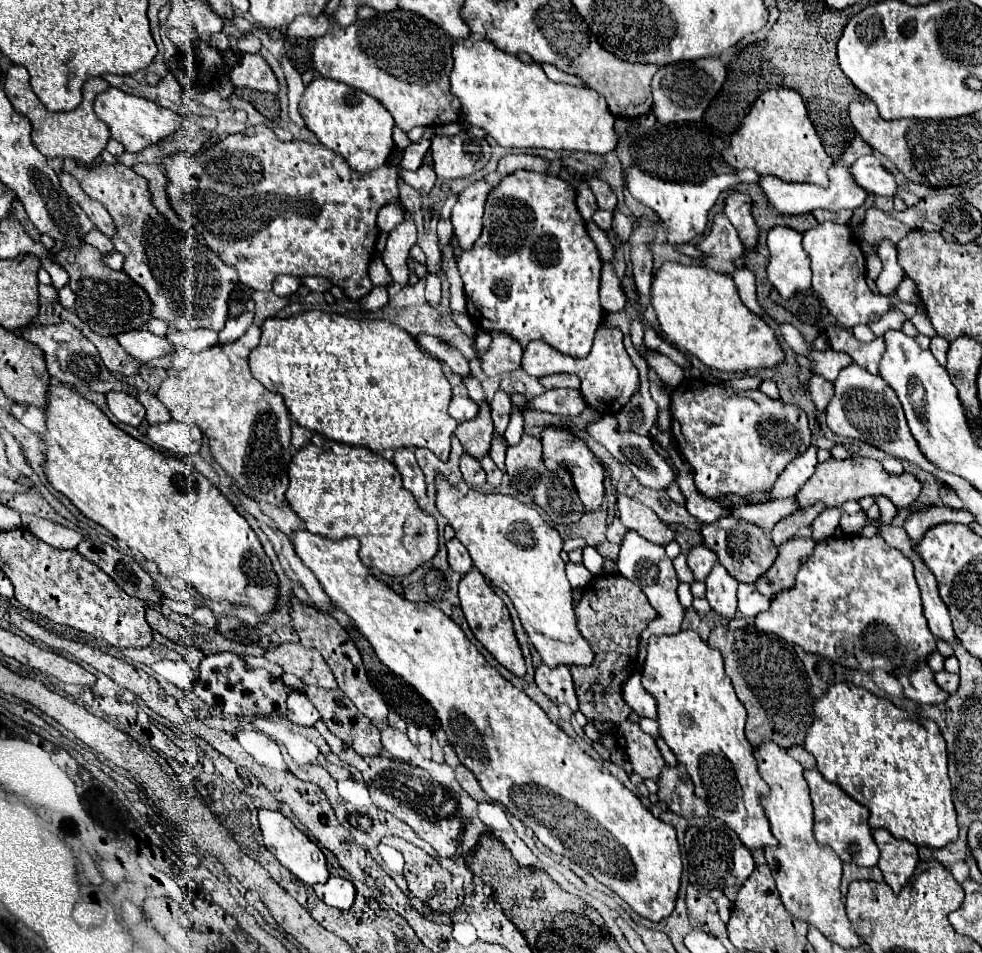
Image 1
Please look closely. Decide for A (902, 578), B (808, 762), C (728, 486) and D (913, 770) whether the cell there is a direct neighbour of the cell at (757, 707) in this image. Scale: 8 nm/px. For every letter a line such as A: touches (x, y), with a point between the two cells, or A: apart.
A: touches (773, 634)
B: touches (794, 746)
C: apart
D: touches (811, 723)

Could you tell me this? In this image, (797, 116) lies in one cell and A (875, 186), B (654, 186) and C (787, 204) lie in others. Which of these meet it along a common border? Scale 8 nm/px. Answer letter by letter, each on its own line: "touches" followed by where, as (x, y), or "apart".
A: apart
B: touches (751, 170)
C: touches (803, 182)

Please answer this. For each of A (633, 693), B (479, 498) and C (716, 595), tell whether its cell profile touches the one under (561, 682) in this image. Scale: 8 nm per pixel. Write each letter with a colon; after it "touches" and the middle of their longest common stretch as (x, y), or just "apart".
A: apart
B: touches (555, 667)
C: apart

